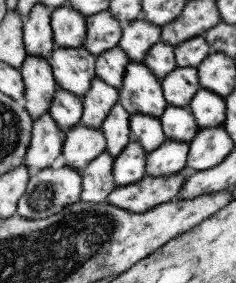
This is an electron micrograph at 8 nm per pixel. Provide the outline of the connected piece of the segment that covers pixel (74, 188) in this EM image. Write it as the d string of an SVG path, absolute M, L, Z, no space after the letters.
M67 166L42 169L28 178L25 193L18 199L16 214L25 220L50 217L63 207L77 203L80 191L80 172Z

